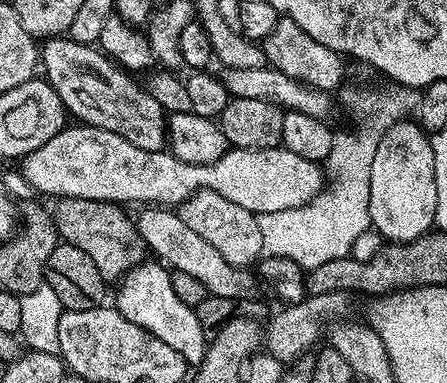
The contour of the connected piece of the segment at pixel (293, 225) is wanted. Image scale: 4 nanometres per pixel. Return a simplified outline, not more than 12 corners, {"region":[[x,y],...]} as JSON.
{"region":[[348,80],[367,125],[334,136],[311,203],[258,216],[265,257],[305,271],[354,252],[370,223],[382,135],[421,92]]}

